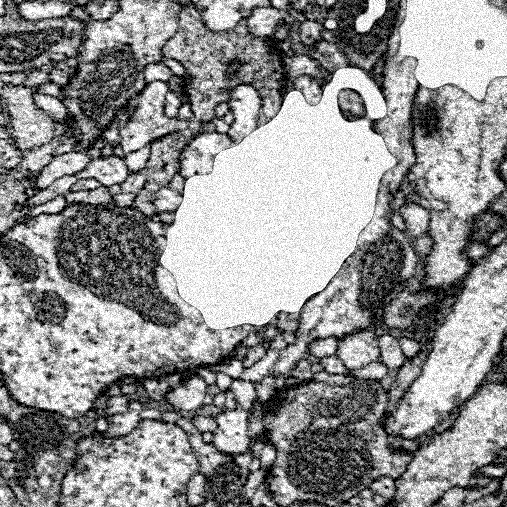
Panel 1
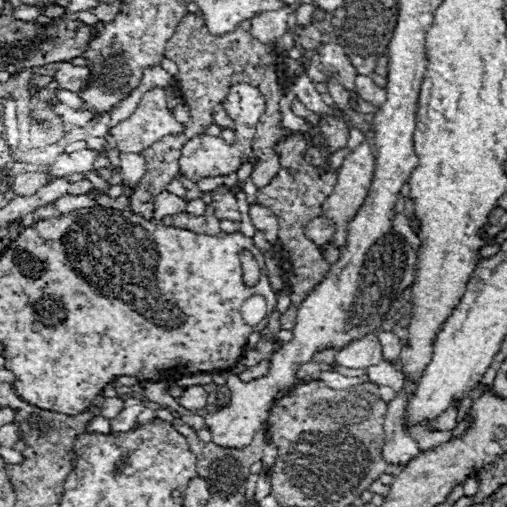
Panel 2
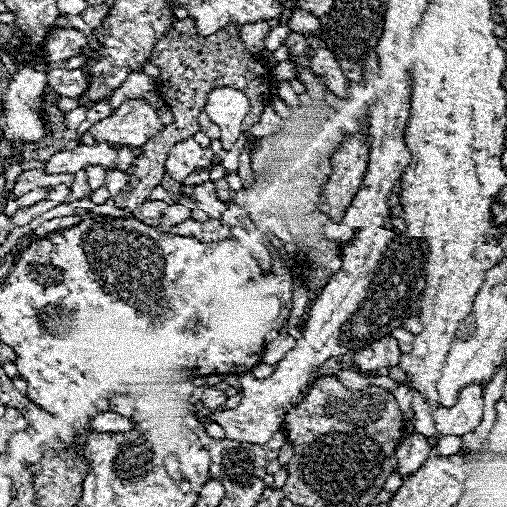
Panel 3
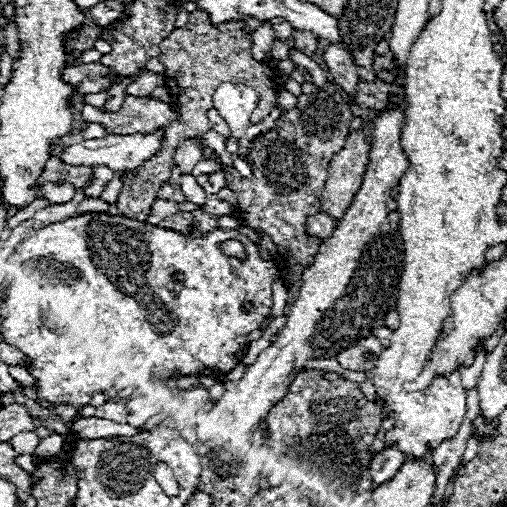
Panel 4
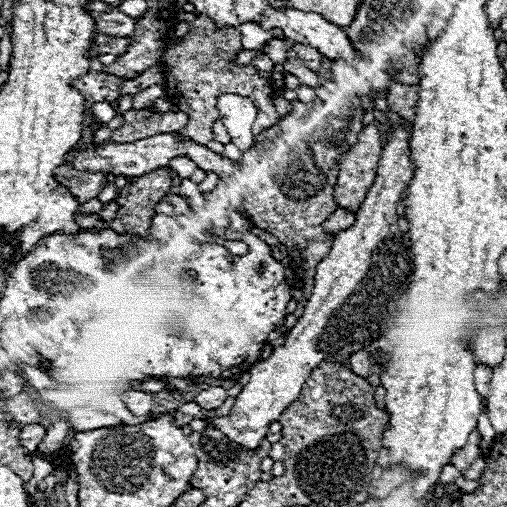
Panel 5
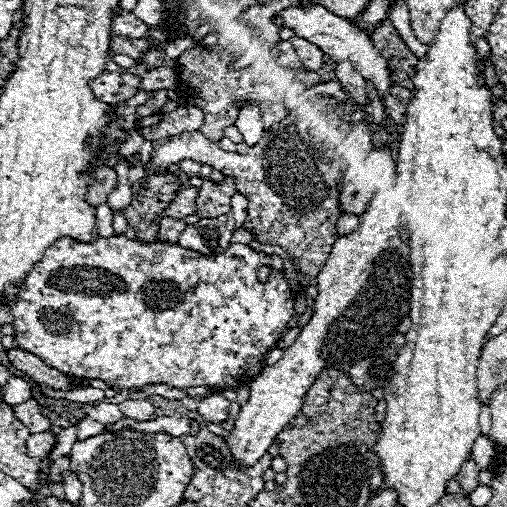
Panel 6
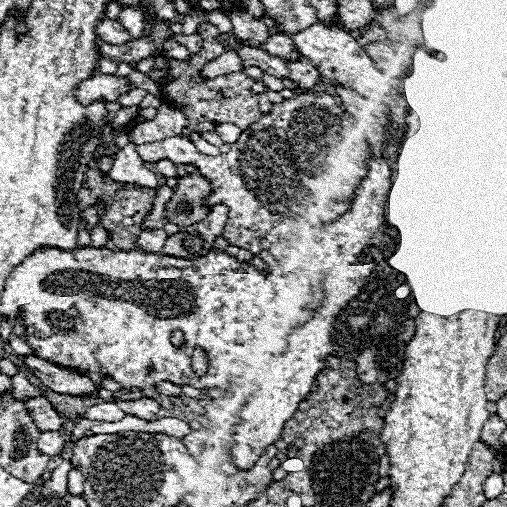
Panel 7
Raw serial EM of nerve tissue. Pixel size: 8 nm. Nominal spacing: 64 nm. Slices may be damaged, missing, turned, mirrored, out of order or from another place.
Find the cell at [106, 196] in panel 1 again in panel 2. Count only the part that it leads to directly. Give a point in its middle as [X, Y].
[66, 204]

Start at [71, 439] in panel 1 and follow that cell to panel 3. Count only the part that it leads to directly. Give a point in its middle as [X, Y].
[59, 481]

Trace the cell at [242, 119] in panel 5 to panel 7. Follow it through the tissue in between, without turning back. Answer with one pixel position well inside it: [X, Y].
[230, 133]

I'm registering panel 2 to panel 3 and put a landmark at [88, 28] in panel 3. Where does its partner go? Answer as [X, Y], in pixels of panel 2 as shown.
[103, 26]

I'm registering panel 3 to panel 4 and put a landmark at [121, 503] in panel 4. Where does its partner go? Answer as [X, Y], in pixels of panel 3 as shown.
[130, 497]

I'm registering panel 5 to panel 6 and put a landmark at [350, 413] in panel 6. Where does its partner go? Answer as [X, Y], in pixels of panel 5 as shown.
[349, 405]

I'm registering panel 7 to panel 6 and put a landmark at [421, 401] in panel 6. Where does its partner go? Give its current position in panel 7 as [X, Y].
[429, 389]

